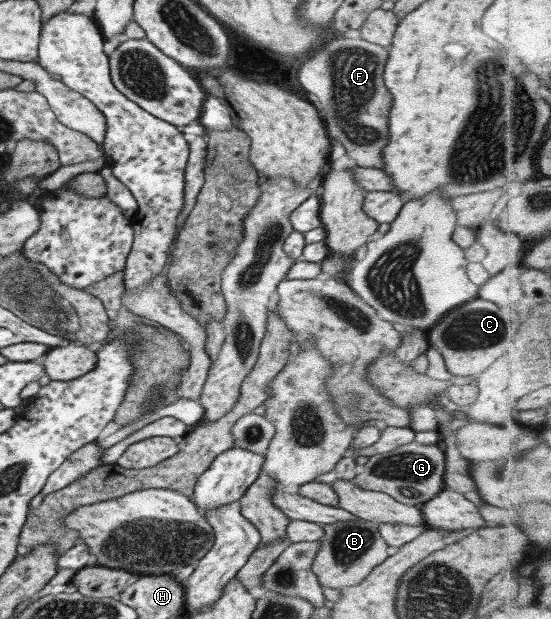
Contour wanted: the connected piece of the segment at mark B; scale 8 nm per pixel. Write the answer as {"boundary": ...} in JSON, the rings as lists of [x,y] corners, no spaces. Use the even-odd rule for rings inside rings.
{"boundary":[[[358,518],[321,525],[324,528],[324,535],[319,540],[320,549],[311,570],[322,587],[341,589],[344,586],[355,586],[391,554],[388,544],[380,535],[379,524],[376,522]]]}

